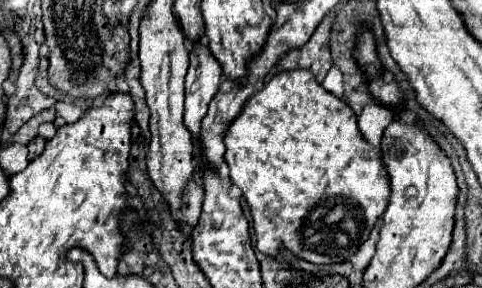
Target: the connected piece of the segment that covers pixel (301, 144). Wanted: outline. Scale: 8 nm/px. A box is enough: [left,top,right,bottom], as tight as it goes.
[225,70,391,264]

